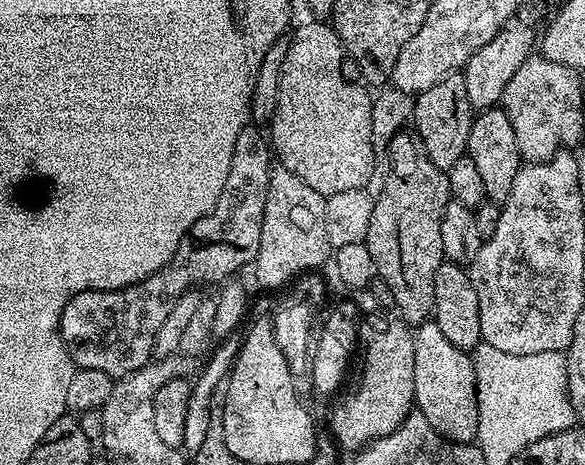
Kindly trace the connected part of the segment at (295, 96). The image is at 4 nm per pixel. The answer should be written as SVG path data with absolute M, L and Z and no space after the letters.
M309 19L306 25L295 29L289 37L287 59L283 59L283 75L279 79L279 103L271 122L272 152L280 165L299 175L307 187L319 191L323 198L339 195L339 191L365 189L373 174L373 97L364 89L364 84L356 85L341 74L341 64L347 61L347 54L341 48L341 40L332 24L321 19Z

